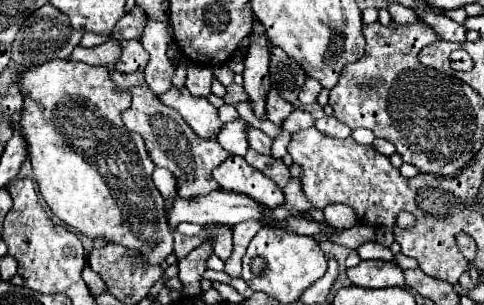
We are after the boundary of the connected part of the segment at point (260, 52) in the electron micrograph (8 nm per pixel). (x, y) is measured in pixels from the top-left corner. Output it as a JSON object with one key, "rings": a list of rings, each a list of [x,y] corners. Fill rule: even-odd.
{"rings":[[[254,22],[252,36],[250,36],[250,48],[248,56],[244,60],[244,90],[250,96],[252,110],[256,118],[266,118],[266,94],[270,90],[270,78],[268,78],[268,40],[264,34],[264,28]]]}

